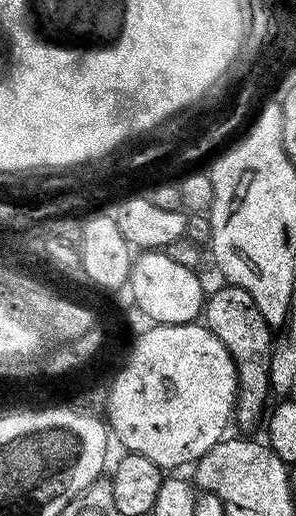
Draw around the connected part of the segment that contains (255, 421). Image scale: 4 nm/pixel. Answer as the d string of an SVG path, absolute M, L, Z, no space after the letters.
M229 284L214 291L205 299L202 308L202 318L208 327L227 348L235 364L237 395L236 409L233 419L236 426L242 430L252 430L263 421L266 400L271 395L272 353L274 351L273 329L270 328L262 312L254 306L254 298L242 290Z

